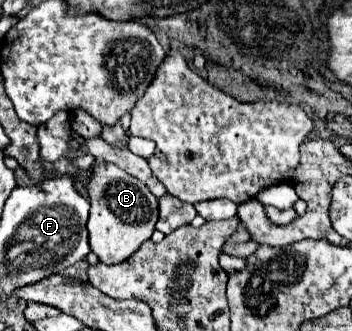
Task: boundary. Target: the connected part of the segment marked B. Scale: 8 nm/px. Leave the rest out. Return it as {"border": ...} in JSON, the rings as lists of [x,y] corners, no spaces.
{"border":[[[97,163],[87,183],[91,213],[87,221],[91,251],[105,265],[123,263],[143,241],[151,239],[157,223],[157,197],[137,177],[129,175],[113,163]]]}

